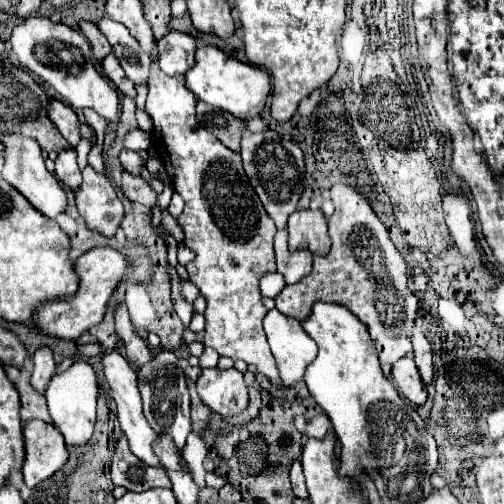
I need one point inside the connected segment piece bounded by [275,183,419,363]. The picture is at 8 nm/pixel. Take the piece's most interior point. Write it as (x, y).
(366, 273)

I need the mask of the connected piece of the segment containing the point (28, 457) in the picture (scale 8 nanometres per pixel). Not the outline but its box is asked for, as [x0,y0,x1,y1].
[23,419,67,487]

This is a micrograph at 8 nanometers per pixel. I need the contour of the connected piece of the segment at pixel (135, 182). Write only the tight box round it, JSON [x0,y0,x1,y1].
[121,171,157,207]

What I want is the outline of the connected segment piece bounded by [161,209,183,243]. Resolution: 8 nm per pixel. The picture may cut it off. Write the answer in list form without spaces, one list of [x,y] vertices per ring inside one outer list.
[[[165,209],[163,211],[163,219],[161,219],[161,223],[163,223],[163,227],[181,243],[181,237],[183,237],[183,233],[181,233],[181,227],[175,223],[175,219],[169,215],[169,211]]]

